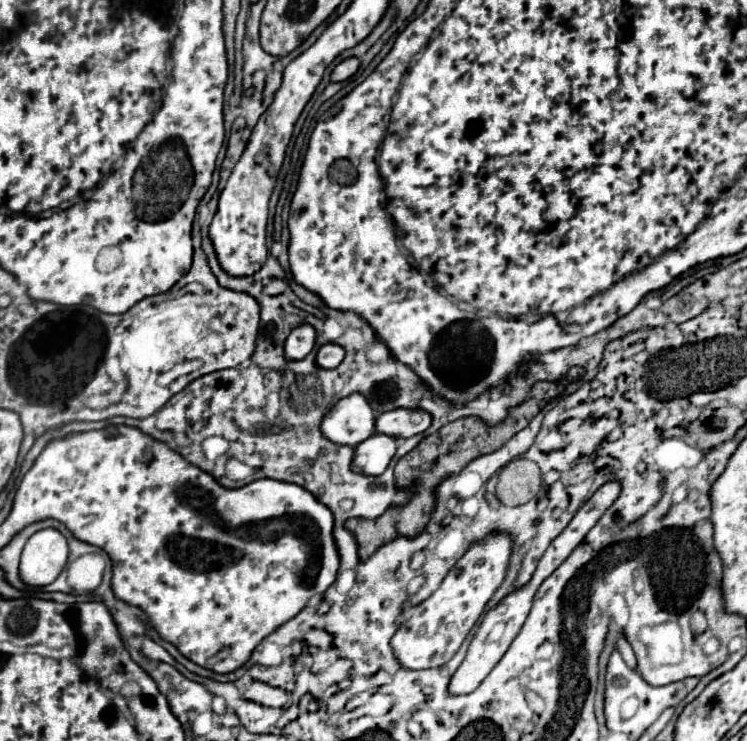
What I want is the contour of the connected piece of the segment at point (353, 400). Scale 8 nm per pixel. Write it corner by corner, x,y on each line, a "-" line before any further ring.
350,394
338,400
322,420
322,434
344,446
358,446
374,434
374,412
364,396

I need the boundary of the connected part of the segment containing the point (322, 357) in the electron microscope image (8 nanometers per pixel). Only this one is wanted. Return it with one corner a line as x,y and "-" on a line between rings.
324,344
316,354
316,364
320,368
336,368
344,358
344,350
338,344

